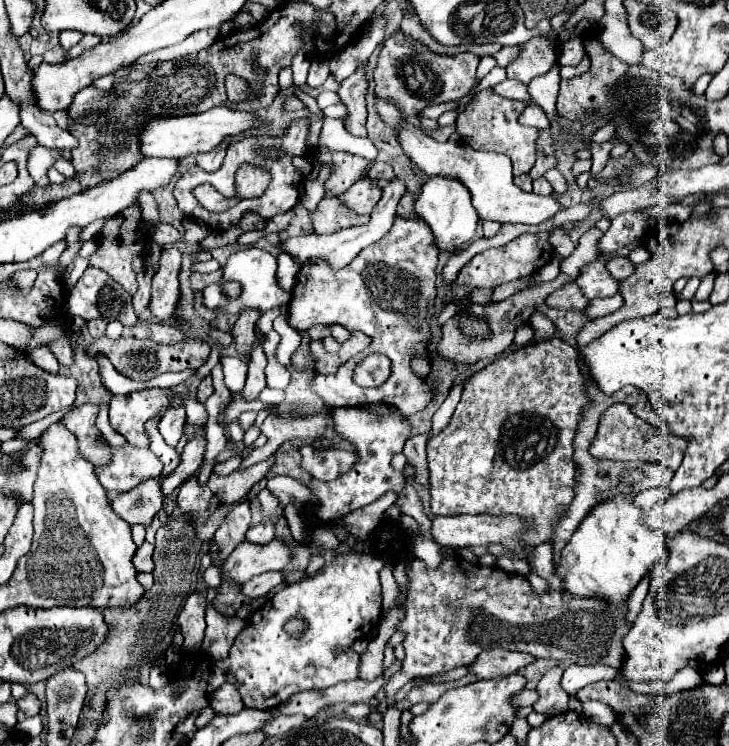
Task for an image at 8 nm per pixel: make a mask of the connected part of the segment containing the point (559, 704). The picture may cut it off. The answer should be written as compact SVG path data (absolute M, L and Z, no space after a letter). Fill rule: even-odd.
M562 665L552 667L552 669L546 671L546 675L542 677L542 681L538 683L540 699L534 705L534 711L536 713L544 713L546 717L552 717L552 711L554 713L564 713L568 709L570 695L560 687L562 671L564 671Z

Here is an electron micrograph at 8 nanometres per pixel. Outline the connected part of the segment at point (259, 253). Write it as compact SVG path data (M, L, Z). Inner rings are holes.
M246 247L246 249L234 253L228 259L228 263L224 267L224 275L222 275L224 281L240 283L240 287L242 287L240 297L236 297L236 299L226 297L222 285L214 283L214 285L208 285L204 289L204 305L210 307L210 309L220 307L220 309L224 309L228 313L236 313L236 315L246 307L254 307L254 309L260 309L260 311L280 307L280 305L290 301L290 295L284 293L284 289L280 289L280 283L276 281L276 269L278 269L278 263L276 263L276 257L272 253L268 253L264 249L258 249L258 247Z

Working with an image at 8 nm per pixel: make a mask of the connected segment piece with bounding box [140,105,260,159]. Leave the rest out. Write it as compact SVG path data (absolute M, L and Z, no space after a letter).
M224 105L188 117L156 117L156 121L148 121L144 133L140 133L140 153L144 153L144 157L188 157L202 151L212 151L224 137L238 135L258 125L260 121L254 119L252 113L234 111Z

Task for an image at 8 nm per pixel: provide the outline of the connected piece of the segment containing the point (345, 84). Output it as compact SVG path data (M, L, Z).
M362 63L356 73L342 81L338 95L342 103L348 107L348 117L344 119L346 129L352 135L366 137L366 91L368 91L368 77L366 77L366 63Z

